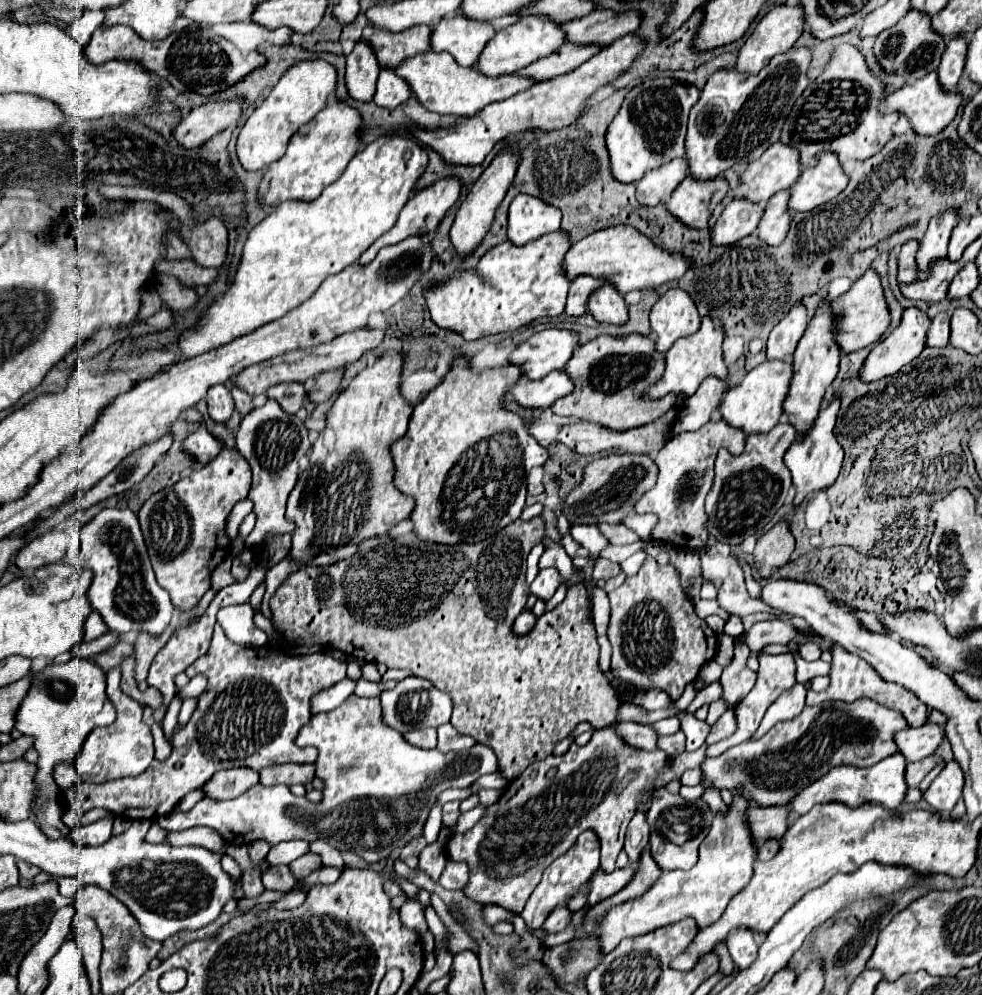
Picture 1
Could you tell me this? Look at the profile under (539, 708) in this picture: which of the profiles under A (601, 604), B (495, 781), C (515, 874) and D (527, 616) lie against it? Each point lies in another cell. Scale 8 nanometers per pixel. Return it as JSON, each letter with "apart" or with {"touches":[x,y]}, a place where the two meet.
{"A":{"touches":[594,627]},"B":{"touches":[502,775]},"C":{"touches":[529,765]},"D":{"touches":[525,632]}}

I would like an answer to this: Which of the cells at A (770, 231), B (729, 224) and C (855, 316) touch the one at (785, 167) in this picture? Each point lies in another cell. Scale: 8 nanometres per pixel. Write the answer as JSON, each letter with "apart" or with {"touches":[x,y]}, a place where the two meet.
{"A":{"touches":[776,192]},"B":{"touches":[751,201]},"C":"apart"}

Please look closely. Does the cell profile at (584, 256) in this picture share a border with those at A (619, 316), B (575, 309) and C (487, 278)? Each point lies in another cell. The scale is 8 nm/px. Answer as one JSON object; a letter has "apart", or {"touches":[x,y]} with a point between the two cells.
{"A":{"touches":[612,285]},"B":{"touches":[586,274]},"C":{"touches":[564,264]}}

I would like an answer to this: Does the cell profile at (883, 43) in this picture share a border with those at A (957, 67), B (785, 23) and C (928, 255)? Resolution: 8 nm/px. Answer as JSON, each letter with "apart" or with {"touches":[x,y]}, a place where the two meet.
{"A":{"touches":[942,54]},"B":"apart","C":"apart"}

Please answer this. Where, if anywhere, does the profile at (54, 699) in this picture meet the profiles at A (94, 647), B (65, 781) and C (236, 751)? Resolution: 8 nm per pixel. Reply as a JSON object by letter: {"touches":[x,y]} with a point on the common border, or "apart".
{"A":{"touches":[83,658]},"B":{"touches":[52,773]},"C":{"touches":[62,820]}}

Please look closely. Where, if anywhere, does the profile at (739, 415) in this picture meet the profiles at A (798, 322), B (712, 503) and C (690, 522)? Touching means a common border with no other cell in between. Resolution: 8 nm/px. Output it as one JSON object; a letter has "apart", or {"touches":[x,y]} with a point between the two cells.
{"A":{"touches":[780,359]},"B":{"touches":[764,432]},"C":{"touches":[733,425]}}

